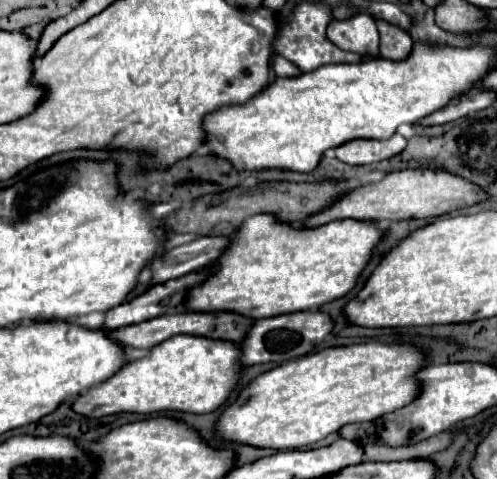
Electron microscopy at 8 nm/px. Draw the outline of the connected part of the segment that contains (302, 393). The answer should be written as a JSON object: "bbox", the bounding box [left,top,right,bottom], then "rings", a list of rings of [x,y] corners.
{"bbox":[215,342,425,450],"rings":[[[377,342],[325,348],[317,354],[285,362],[269,372],[259,374],[239,392],[237,400],[229,404],[215,422],[215,436],[229,444],[243,444],[253,448],[285,450],[309,446],[313,442],[323,440],[327,434],[337,432],[345,424],[369,422],[413,402],[419,394],[419,382],[413,376],[419,372],[423,362],[425,352],[417,346]]]}

